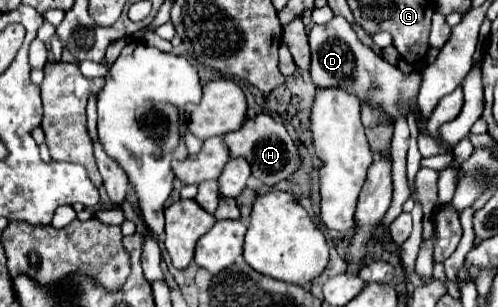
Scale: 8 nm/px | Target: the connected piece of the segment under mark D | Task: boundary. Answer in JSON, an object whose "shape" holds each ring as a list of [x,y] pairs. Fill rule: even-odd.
{"shape":[[[334,17],[324,25],[314,25],[308,33],[310,49],[312,49],[312,81],[316,87],[342,87],[354,93],[358,99],[370,99],[378,103],[390,117],[406,115],[408,103],[416,101],[422,75],[410,73],[404,75],[398,67],[384,61],[370,47],[362,45],[356,31],[344,17]]]}

